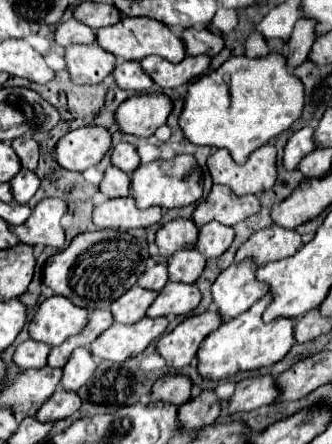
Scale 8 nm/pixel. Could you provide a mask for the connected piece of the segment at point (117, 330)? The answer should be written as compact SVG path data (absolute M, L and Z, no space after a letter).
M143 317L133 325L115 323L91 343L91 353L93 357L121 363L145 351L167 329L167 325L167 317Z

